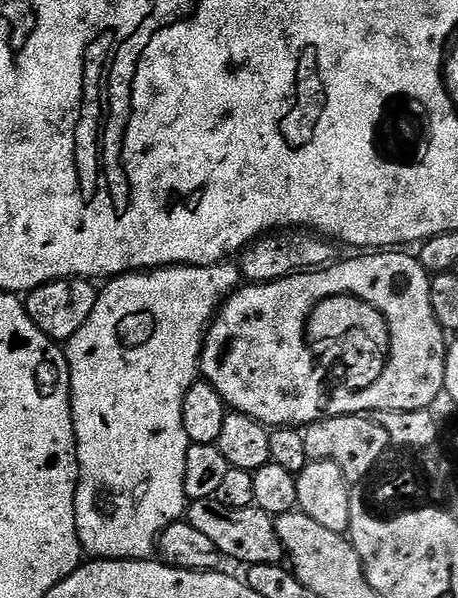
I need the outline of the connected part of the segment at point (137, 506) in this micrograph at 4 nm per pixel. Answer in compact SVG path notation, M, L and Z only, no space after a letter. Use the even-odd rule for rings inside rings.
M232 263L219 265L170 265L151 271L133 271L122 277L111 278L105 289L101 288L96 295L94 311L90 319L82 323L78 335L66 343L66 356L70 367L70 387L72 388L72 418L76 432L76 454L80 464L80 482L76 485L76 530L80 548L89 558L101 561L143 561L156 553L156 543L160 532L181 520L186 513L184 480L186 479L186 455L189 439L186 427L182 427L182 403L186 391L198 379L200 371L200 352L204 346L204 335L212 318L216 316L229 293L241 284L239 268Z

